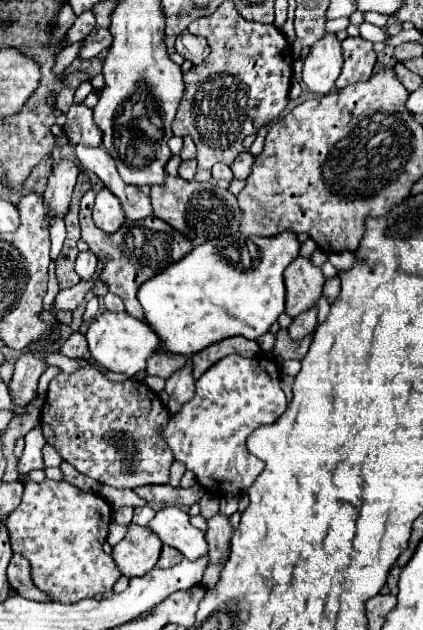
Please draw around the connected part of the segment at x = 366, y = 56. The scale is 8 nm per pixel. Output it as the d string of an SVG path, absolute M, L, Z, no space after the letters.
M361 36L357 38L347 38L341 42L343 44L343 70L339 74L339 80L335 82L337 88L345 88L355 82L365 82L375 66L377 54L373 50L373 42L363 40Z

